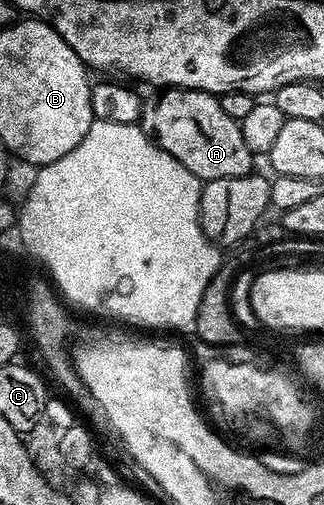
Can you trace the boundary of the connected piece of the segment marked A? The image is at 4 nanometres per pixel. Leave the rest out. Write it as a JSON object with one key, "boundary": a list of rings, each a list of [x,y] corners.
{"boundary":[[[184,87],[167,89],[160,95],[163,96],[156,101],[155,108],[149,111],[149,131],[159,148],[181,161],[200,181],[252,174],[253,152],[245,145],[238,122],[225,114],[216,96]]]}

